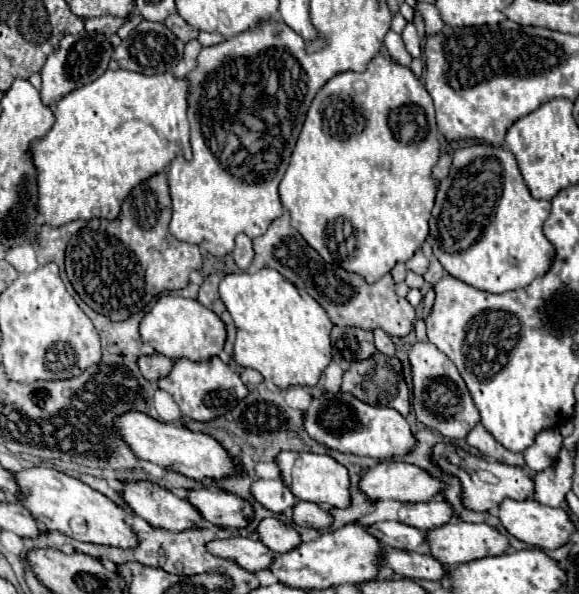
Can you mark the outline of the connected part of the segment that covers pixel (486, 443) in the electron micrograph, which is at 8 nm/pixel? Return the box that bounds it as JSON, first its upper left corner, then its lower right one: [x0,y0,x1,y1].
[467,424,531,474]

